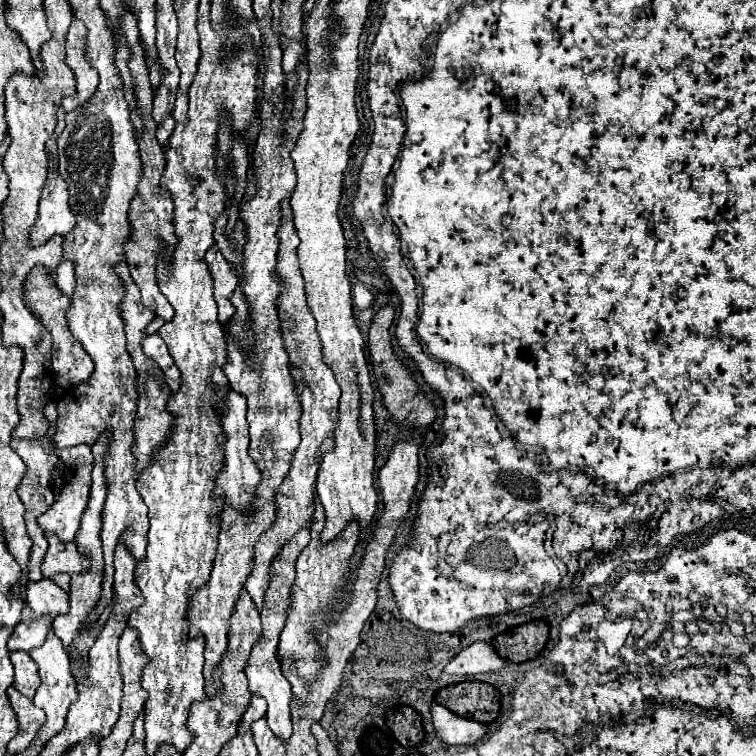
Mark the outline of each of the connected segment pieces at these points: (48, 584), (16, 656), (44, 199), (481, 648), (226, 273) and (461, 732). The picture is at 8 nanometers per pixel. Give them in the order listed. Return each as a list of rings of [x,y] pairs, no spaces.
[[[42,579],[40,583],[28,583],[26,593],[28,593],[28,607],[32,609],[34,617],[50,615],[54,619],[56,615],[68,613],[68,593],[62,591],[50,579]]]
[[[24,651],[10,653],[10,659],[12,659],[12,665],[14,665],[14,673],[16,673],[14,687],[22,695],[26,695],[28,699],[32,699],[34,693],[36,693],[36,687],[40,685],[38,667],[36,667],[34,659],[28,653],[24,653]]]
[[[50,135],[46,143],[48,151],[48,179],[42,189],[38,219],[30,231],[30,247],[44,245],[52,235],[66,235],[76,225],[68,205],[68,187],[58,173],[56,165],[56,139]]]
[[[476,641],[462,649],[446,667],[444,671],[450,675],[476,675],[476,673],[490,673],[500,671],[504,665],[508,665],[506,659],[496,655],[490,643]]]
[[[210,247],[206,251],[206,263],[210,267],[212,279],[214,279],[214,301],[218,305],[218,321],[220,325],[226,323],[228,317],[236,313],[232,307],[232,293],[238,287],[238,275],[232,271],[232,265],[224,259],[224,255],[218,251],[218,247]]]
[[[438,703],[430,705],[430,713],[436,737],[446,745],[472,745],[486,733],[486,725],[458,717]]]

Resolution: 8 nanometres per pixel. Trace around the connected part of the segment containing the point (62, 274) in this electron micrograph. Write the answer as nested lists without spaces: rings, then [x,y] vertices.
[[[62,261],[56,269],[56,275],[54,275],[58,287],[62,289],[64,295],[72,297],[74,293],[74,287],[76,287],[76,279],[74,279],[74,263],[72,261]]]

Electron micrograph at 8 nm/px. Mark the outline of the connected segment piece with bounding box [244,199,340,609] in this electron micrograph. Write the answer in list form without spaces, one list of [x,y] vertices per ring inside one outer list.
[[[282,199],[282,219],[280,219],[280,229],[278,229],[278,263],[276,263],[276,277],[282,283],[280,295],[276,297],[276,307],[278,307],[278,319],[280,319],[280,333],[284,339],[284,349],[288,353],[288,365],[296,367],[300,371],[300,377],[304,383],[296,383],[296,395],[300,397],[300,407],[302,407],[302,417],[300,417],[300,435],[302,441],[298,449],[292,453],[292,467],[284,479],[284,485],[276,489],[276,519],[272,527],[260,535],[254,547],[254,567],[252,575],[248,575],[248,583],[244,585],[248,593],[252,595],[254,603],[258,609],[262,609],[264,601],[264,591],[268,589],[268,567],[272,559],[278,555],[280,547],[304,525],[312,521],[314,513],[314,481],[318,475],[318,467],[322,461],[322,453],[332,449],[334,443],[334,429],[336,429],[336,409],[338,409],[338,399],[340,399],[340,387],[332,375],[332,371],[322,363],[322,353],[320,353],[320,339],[316,335],[316,321],[306,307],[304,299],[304,281],[300,275],[298,267],[298,257],[296,257],[296,247],[298,247],[298,235],[292,219],[292,207],[288,199]]]

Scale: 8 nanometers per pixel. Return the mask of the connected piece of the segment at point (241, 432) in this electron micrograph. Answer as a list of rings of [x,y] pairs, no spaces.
[[[228,391],[228,397],[222,405],[216,405],[218,413],[222,415],[222,427],[226,431],[226,443],[224,443],[224,469],[222,473],[218,473],[216,479],[216,495],[224,495],[224,501],[230,503],[236,509],[244,509],[246,505],[250,505],[256,485],[260,483],[260,471],[256,467],[256,463],[252,461],[252,457],[248,455],[248,421],[246,421],[246,397],[236,393],[236,391]]]

